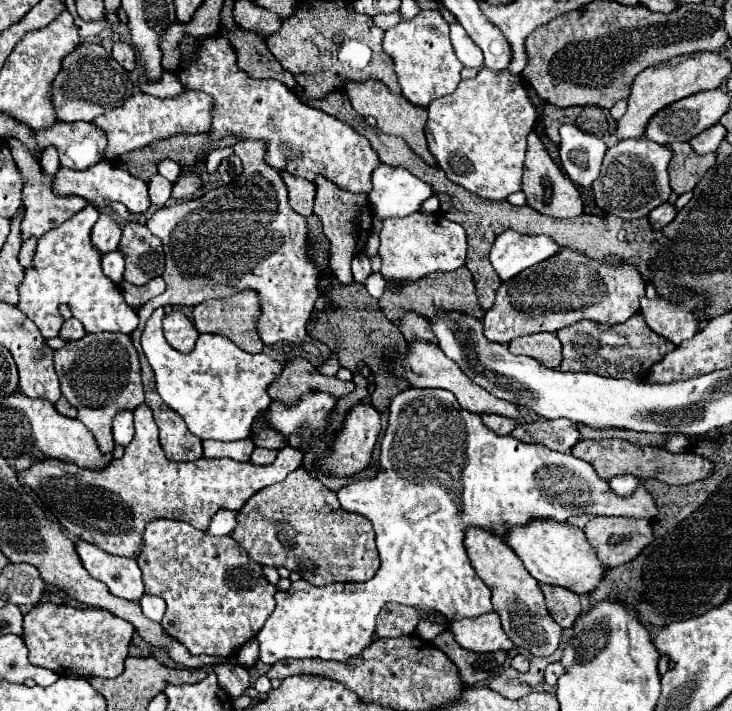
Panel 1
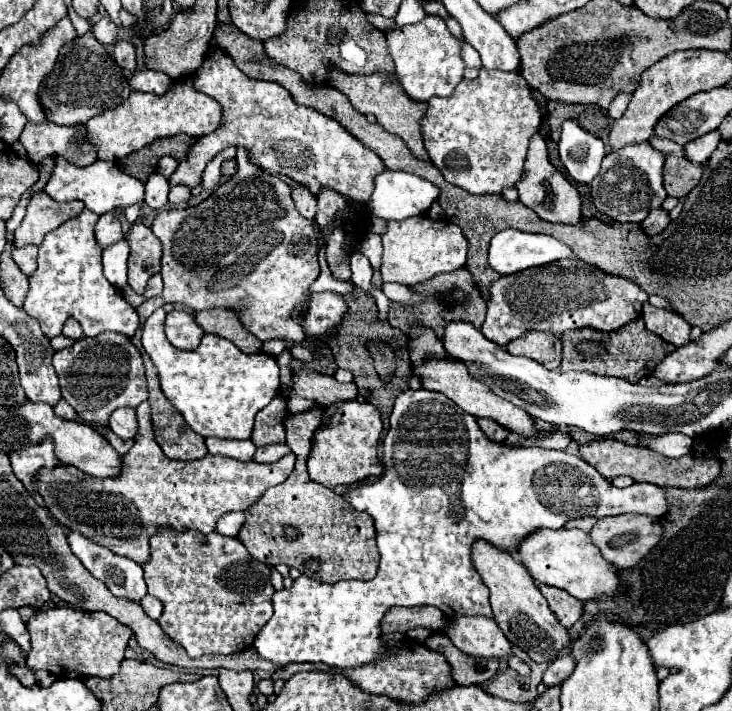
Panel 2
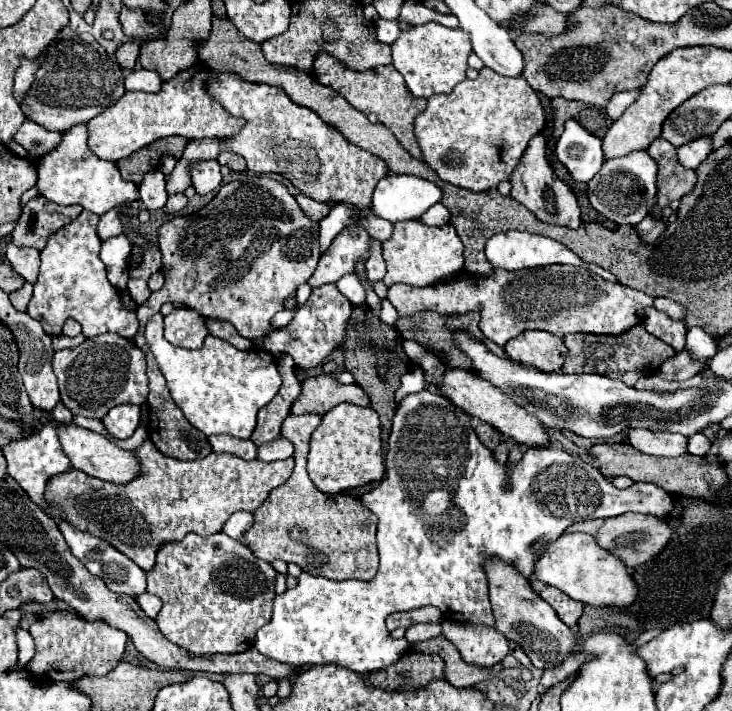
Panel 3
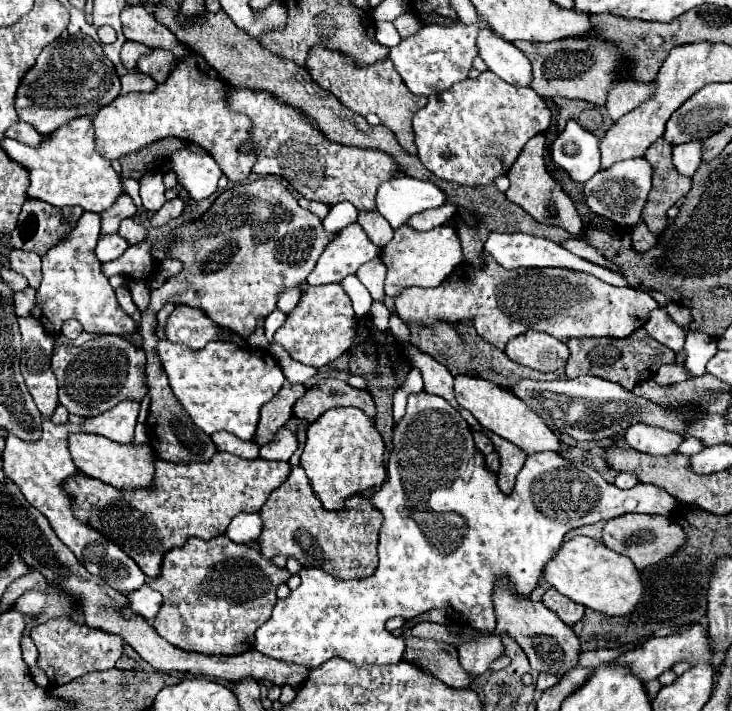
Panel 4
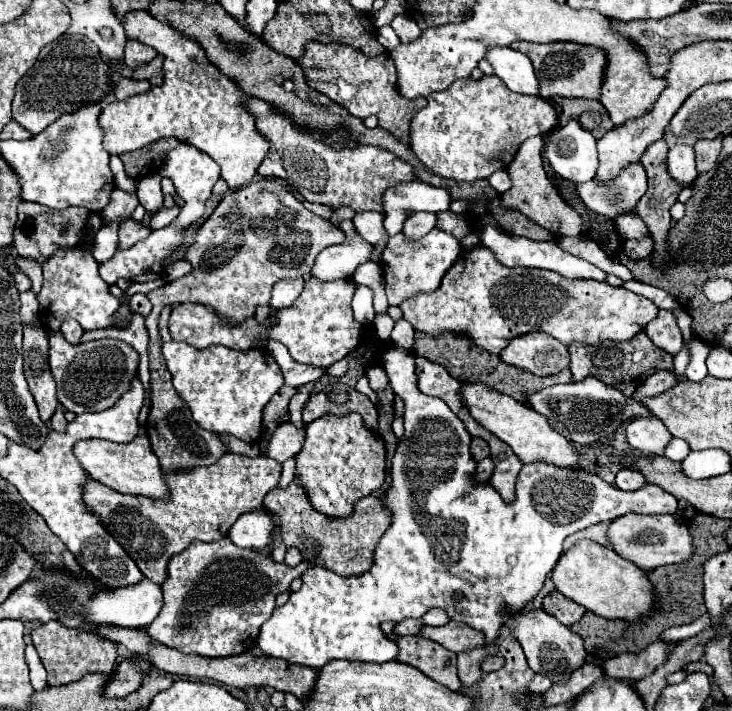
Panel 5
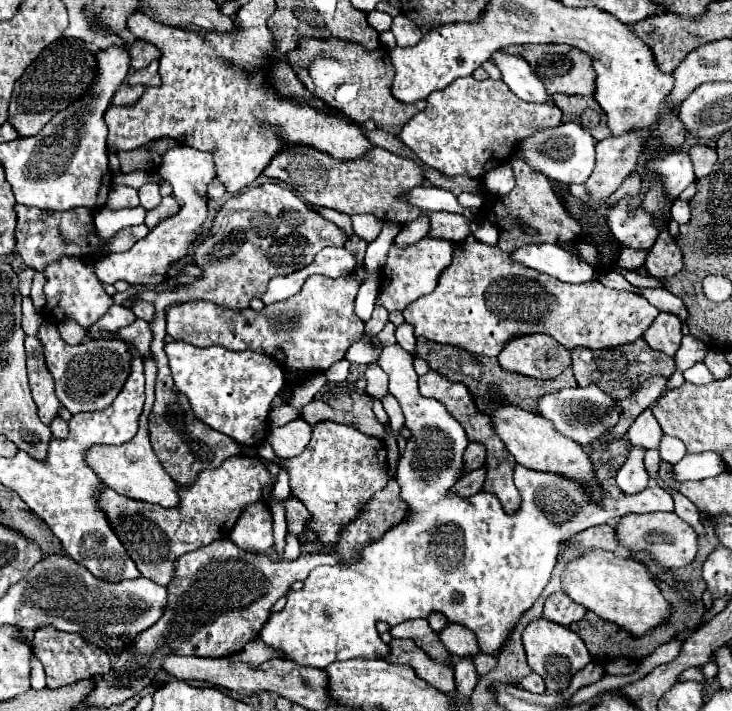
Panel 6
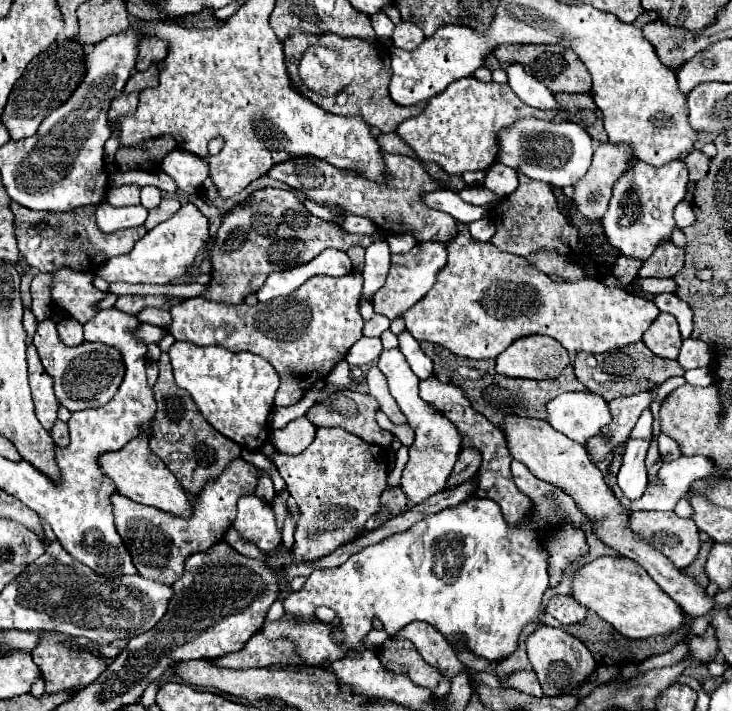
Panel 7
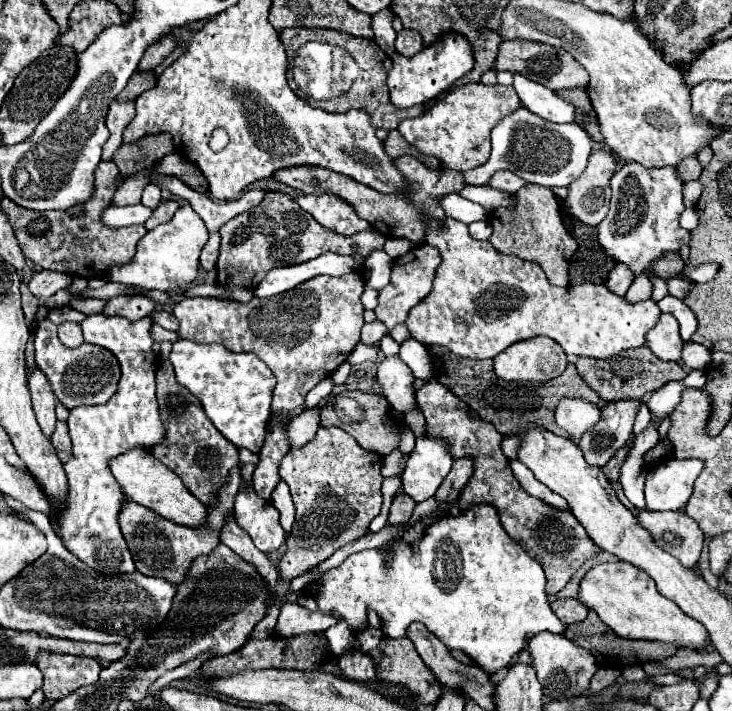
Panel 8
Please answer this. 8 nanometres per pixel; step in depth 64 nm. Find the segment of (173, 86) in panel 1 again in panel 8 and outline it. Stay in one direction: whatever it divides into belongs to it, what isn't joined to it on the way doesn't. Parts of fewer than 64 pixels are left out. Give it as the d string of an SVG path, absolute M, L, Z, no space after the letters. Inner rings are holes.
M112 102L108 116L106 116L106 128L110 130L110 138L104 144L102 160L110 160L114 150L122 144L122 130L128 126L128 122L134 118L134 102Z

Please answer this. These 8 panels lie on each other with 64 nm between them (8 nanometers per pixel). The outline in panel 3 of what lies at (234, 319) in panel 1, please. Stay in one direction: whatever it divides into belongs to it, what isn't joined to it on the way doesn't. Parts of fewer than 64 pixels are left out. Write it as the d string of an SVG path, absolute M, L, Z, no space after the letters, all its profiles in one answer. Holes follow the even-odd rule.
M206 318L206 324L208 324L210 334L214 334L216 338L222 338L222 340L226 340L226 342L230 342L230 344L236 346L238 350L252 350L252 348L254 348L252 340L242 338L242 336L236 332L236 328L232 328L228 322L218 322L218 320Z

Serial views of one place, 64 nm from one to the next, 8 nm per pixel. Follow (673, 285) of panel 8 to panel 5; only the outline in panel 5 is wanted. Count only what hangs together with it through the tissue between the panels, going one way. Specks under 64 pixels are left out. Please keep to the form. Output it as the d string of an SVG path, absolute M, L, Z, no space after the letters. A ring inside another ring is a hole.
M558 238L558 246L566 252L572 252L572 256L580 256L582 260L586 262L592 262L594 266L598 266L600 270L604 270L606 274L614 274L618 278L622 278L624 282L626 280L634 280L632 272L624 266L624 264L618 264L618 262L612 262L600 248L596 242L592 240L586 240L586 238Z

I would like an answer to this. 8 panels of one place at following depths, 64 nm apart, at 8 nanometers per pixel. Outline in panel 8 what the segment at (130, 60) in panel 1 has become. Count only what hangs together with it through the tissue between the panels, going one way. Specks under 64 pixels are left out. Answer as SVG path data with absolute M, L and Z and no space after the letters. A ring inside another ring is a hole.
M168 36L164 38L164 42L156 42L156 46L150 46L146 52L144 52L144 58L140 60L140 66L138 70L154 70L156 66L160 66L166 56L178 46L178 40L174 36Z

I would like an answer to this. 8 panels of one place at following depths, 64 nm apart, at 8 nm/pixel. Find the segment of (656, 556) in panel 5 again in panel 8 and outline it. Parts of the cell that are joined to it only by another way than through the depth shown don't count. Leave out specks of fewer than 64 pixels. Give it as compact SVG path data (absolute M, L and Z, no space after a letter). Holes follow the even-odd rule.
M642 510L636 516L638 522L650 530L656 546L676 556L686 568L696 566L706 536L688 514ZM666 534L668 534L668 542L666 542Z

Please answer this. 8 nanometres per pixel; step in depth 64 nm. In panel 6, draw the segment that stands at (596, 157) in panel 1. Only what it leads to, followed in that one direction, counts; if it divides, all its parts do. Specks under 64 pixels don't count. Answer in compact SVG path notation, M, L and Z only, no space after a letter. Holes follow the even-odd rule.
M566 122L556 128L540 130L516 142L516 152L512 154L512 158L516 156L522 156L534 172L544 174L548 180L556 180L562 184L584 184L588 174L592 174L594 170L594 138L580 124Z

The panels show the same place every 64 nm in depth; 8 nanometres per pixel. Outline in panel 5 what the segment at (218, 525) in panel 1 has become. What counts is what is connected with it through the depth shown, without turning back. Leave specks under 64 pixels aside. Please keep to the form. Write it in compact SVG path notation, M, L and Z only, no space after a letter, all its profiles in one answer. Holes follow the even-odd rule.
M264 508L242 514L228 532L228 538L240 548L260 550L272 542L272 518Z

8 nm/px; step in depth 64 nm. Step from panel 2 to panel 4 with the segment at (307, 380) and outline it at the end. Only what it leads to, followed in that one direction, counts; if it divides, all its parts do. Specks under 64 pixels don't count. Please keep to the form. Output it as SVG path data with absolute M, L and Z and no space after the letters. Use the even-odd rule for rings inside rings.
M332 378L332 386L314 386L314 388L310 388L294 404L294 414L300 420L314 422L326 410L340 408L340 406L354 406L354 408L364 410L364 414L370 416L370 418L376 416L376 408L374 408L370 392L362 392L358 388L352 388L348 382L336 380L336 378Z

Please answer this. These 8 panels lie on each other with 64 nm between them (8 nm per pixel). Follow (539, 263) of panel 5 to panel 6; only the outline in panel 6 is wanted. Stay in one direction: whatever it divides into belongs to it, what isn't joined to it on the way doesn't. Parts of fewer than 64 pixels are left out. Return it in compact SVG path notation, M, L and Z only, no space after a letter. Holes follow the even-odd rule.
M472 222L470 224L470 232L476 240L488 244L488 246L496 246L498 244L498 228L492 222ZM556 244L522 246L520 250L512 252L512 260L518 260L538 272L550 274L562 282L588 282L596 278L596 272L590 264L558 248Z

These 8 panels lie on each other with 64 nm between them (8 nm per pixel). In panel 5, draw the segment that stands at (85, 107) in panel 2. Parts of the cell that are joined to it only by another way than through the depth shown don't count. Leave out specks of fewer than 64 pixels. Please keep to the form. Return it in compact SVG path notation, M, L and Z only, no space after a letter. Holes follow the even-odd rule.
M70 34L56 38L52 44L42 48L36 64L18 80L16 96L12 100L12 120L26 128L30 134L40 134L50 122L60 118L60 114L76 110L76 106L86 106L88 102L100 102L102 98L110 98L114 84L108 84L106 70L108 70L106 62L100 58L100 52L96 50L96 46L92 46L92 42L88 42L88 38L84 36L76 38Z

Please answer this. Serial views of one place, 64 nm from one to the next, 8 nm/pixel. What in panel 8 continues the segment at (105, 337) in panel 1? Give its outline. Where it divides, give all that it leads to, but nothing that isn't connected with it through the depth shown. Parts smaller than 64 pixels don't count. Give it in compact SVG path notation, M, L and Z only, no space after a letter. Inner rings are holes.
M48 318L38 324L36 366L40 366L40 370L48 378L54 394L68 410L76 408L76 406L84 406L84 404L108 402L110 396L116 392L118 378L120 378L120 364L116 362L114 354L108 354L108 350L94 346L94 344L82 344L78 348L60 346L60 342L56 338L56 326Z

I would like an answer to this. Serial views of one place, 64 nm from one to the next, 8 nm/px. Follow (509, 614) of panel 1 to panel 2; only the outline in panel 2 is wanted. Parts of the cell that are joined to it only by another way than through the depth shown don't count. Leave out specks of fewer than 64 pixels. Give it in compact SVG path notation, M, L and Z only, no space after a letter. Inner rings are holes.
M474 542L472 560L484 584L490 590L490 604L492 604L494 620L504 632L504 636L512 644L526 650L526 654L536 664L554 662L560 656L560 652L570 644L570 634L552 614L546 598L536 588L524 564L520 564L512 554L494 550L494 546L488 546L488 542Z

